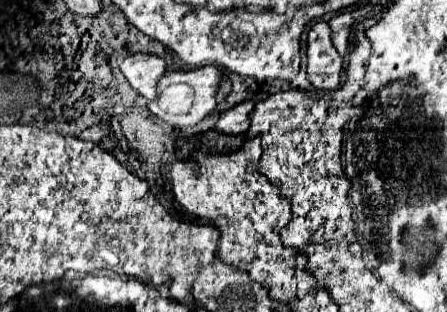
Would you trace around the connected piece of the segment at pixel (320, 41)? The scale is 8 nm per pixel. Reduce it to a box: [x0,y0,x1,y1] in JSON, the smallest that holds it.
[308,21,342,89]

